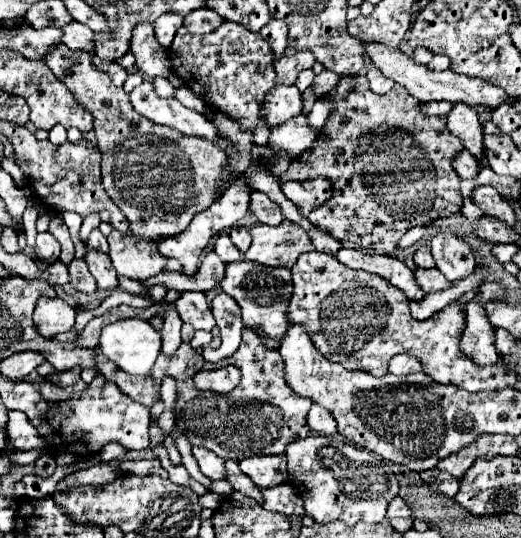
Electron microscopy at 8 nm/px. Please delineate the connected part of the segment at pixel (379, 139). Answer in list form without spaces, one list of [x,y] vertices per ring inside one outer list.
[[[365,74],[343,76],[343,78],[337,82],[337,86],[335,86],[335,102],[337,102],[337,110],[327,118],[327,122],[325,122],[325,126],[321,128],[319,138],[315,140],[313,148],[307,150],[307,152],[303,152],[301,156],[297,156],[297,158],[289,164],[287,172],[281,174],[281,178],[279,178],[279,182],[305,180],[305,178],[311,178],[311,176],[325,176],[325,178],[329,178],[329,180],[333,182],[333,198],[327,200],[327,202],[325,202],[323,206],[319,206],[317,210],[313,210],[313,212],[309,214],[309,222],[315,224],[315,226],[319,226],[321,230],[329,232],[333,238],[337,238],[337,240],[343,242],[345,246],[371,248],[371,250],[377,250],[377,254],[391,254],[391,252],[395,252],[399,238],[401,238],[409,228],[413,228],[413,226],[427,226],[427,224],[431,224],[431,222],[437,220],[437,218],[445,218],[445,216],[451,216],[451,214],[459,212],[461,206],[463,206],[463,194],[461,194],[461,188],[459,188],[461,180],[459,180],[457,172],[455,172],[453,166],[451,166],[453,156],[463,148],[463,146],[461,146],[461,140],[449,132],[447,122],[445,122],[445,116],[427,116],[427,114],[423,114],[421,108],[419,108],[421,102],[419,102],[417,98],[405,94],[401,86],[395,86],[393,94],[391,94],[391,92],[385,94],[385,96],[377,96],[377,94],[373,94],[373,92],[369,90],[367,76],[365,76]]]

